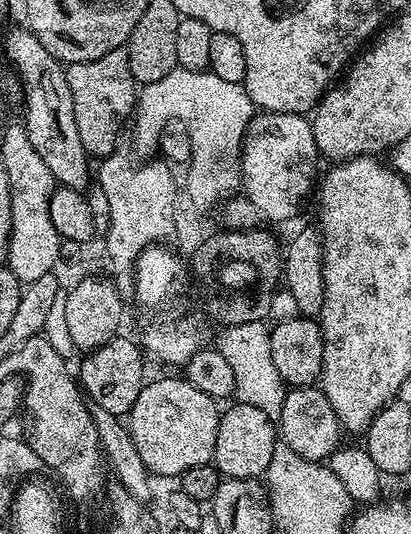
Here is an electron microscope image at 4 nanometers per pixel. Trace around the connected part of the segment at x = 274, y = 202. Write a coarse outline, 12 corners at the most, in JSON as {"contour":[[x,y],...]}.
{"contour":[[255,114],[243,142],[244,197],[285,222],[312,193],[312,121]]}

